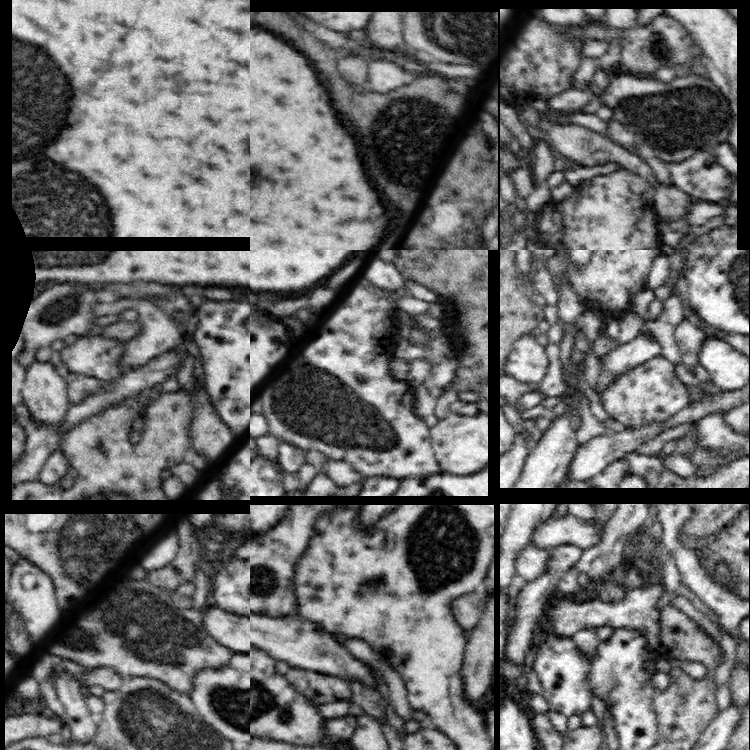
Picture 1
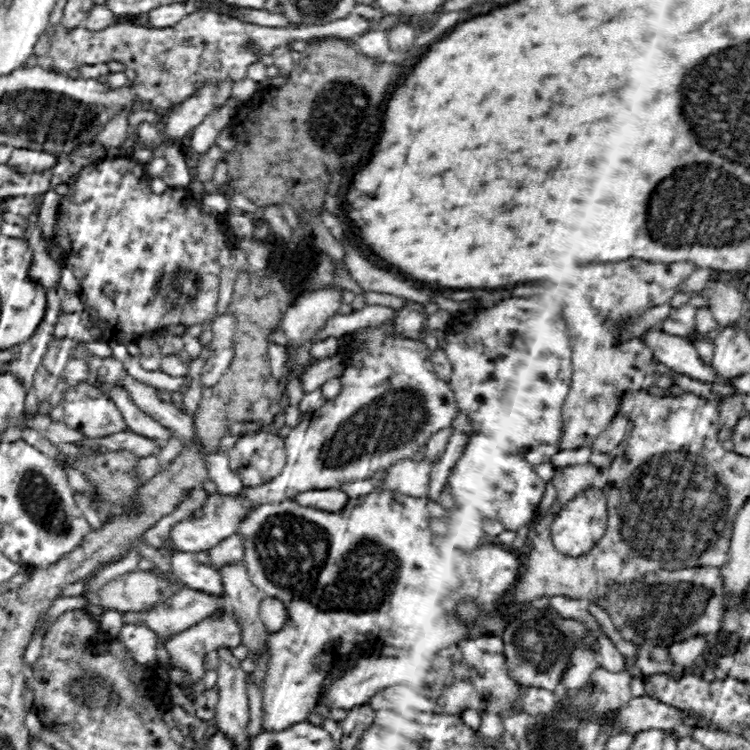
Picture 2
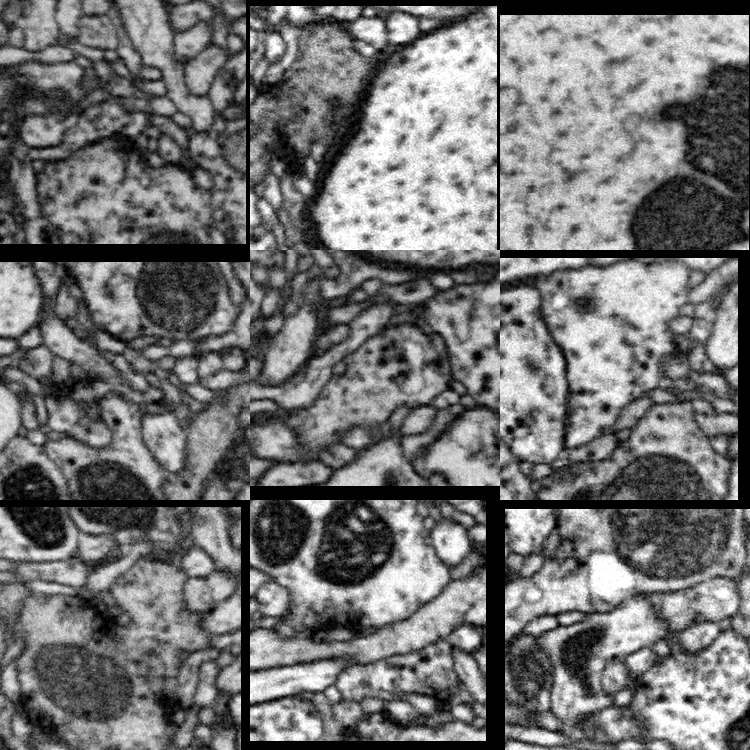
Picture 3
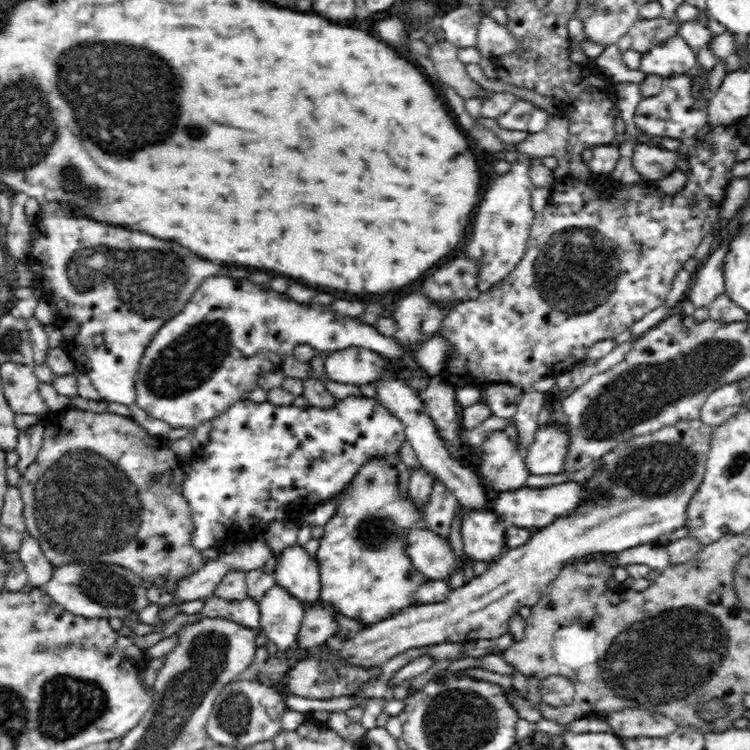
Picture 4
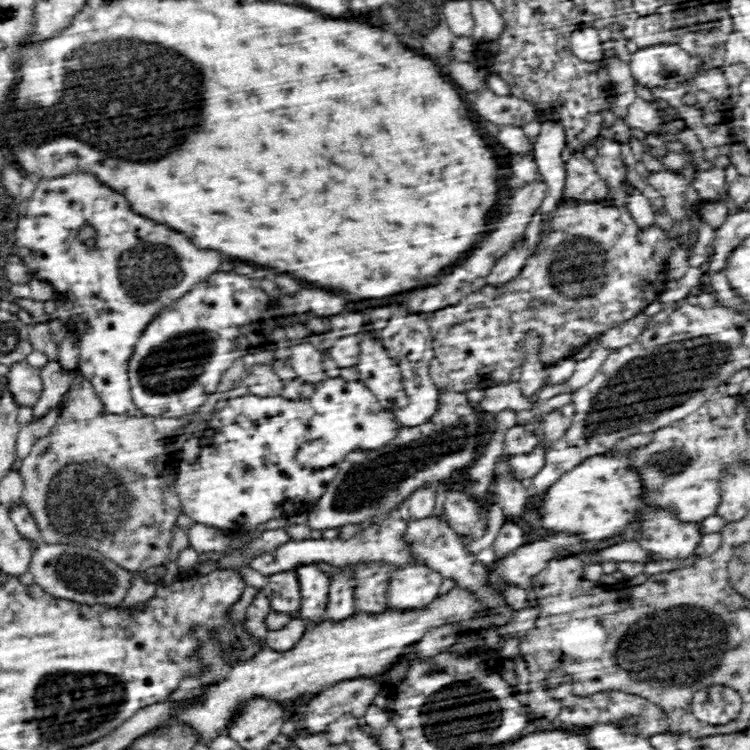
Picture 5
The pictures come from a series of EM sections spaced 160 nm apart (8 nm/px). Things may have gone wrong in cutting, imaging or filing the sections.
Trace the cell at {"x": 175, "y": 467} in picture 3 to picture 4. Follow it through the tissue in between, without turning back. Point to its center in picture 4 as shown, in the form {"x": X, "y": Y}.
{"x": 545, "y": 455}

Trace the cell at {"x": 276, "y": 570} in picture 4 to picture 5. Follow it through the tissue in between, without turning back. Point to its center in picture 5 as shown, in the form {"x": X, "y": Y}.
{"x": 314, "y": 584}

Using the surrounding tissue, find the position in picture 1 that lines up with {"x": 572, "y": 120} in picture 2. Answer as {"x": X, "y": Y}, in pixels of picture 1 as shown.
{"x": 193, "y": 105}

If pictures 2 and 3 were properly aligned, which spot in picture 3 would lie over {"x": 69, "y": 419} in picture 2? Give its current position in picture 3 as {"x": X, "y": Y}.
{"x": 71, "y": 424}

